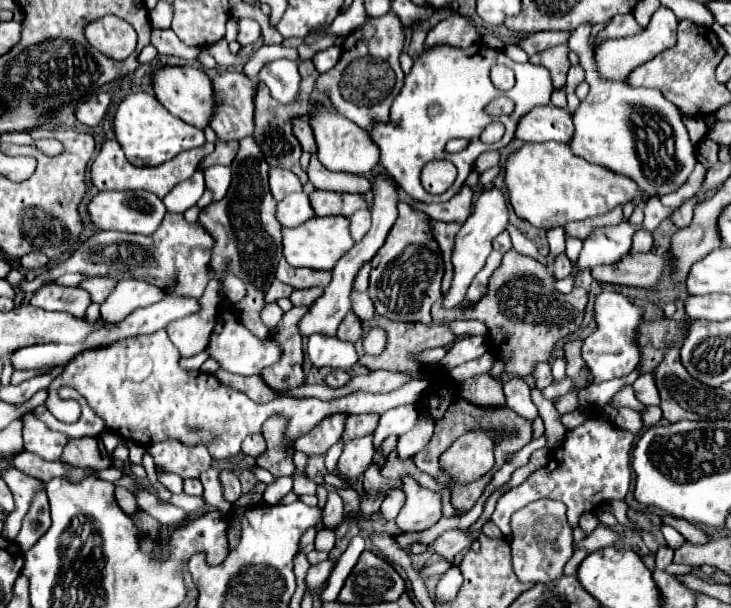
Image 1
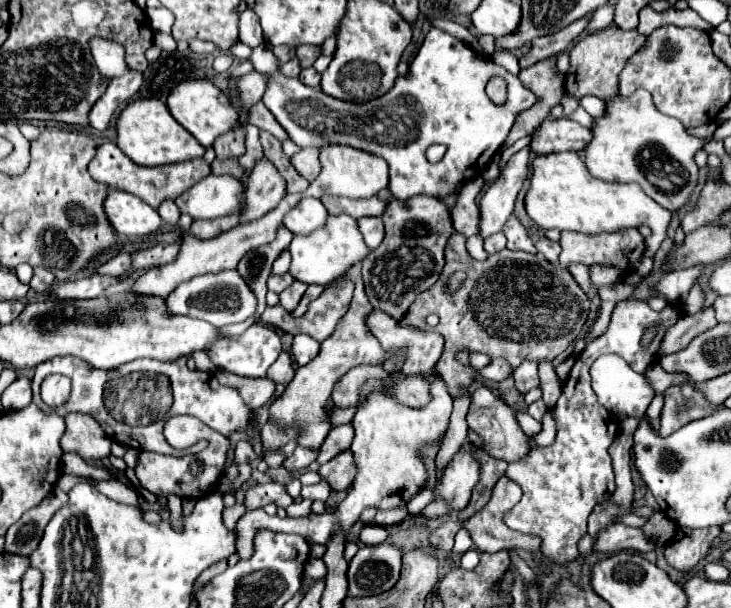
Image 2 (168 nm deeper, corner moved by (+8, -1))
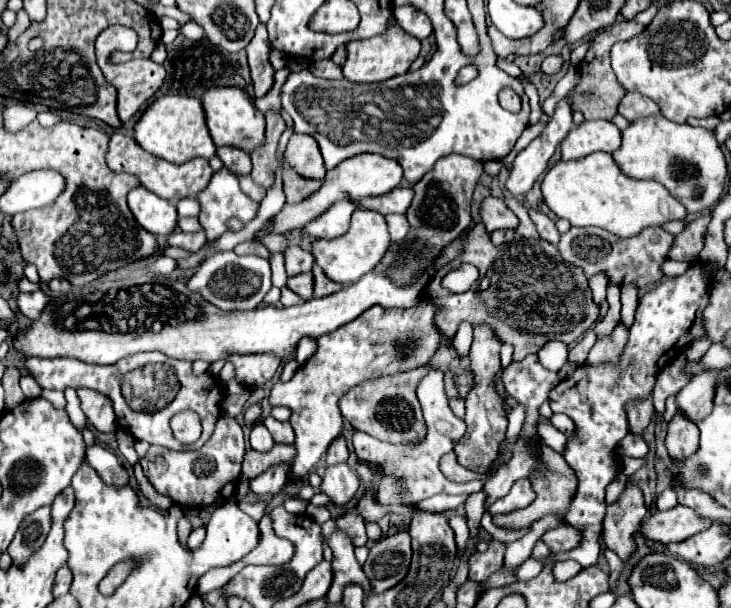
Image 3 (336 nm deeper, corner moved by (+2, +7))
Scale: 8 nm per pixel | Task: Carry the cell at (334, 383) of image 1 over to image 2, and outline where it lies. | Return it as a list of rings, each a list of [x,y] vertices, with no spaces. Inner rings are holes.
[[[356,366],[348,374],[344,374],[344,378],[340,378],[336,390],[332,390],[332,402],[336,406],[352,406],[358,402],[360,386],[368,378],[384,378],[384,376],[388,376],[388,372],[382,370],[380,366]]]

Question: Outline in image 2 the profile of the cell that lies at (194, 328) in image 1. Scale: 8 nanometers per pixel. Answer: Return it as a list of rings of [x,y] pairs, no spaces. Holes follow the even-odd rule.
[[[196,351],[194,352],[191,357],[196,362],[196,368],[200,371],[206,371],[210,373],[216,372],[217,368],[214,366],[214,364],[211,362],[208,354],[205,354],[205,352],[202,351]]]

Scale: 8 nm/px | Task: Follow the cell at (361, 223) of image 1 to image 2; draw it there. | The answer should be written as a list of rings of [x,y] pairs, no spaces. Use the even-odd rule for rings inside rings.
[[[358,218],[358,230],[370,250],[374,250],[384,238],[384,226],[380,218]]]

